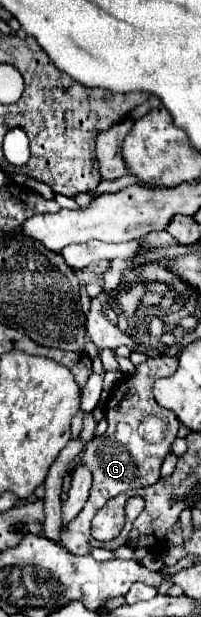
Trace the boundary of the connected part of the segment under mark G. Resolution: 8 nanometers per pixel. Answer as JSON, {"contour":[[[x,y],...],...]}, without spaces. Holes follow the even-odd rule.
{"contour":[[[159,356],[159,358],[147,358],[143,364],[137,366],[137,372],[133,376],[125,376],[113,390],[111,390],[111,398],[107,402],[107,422],[109,428],[105,434],[95,436],[93,440],[89,440],[85,444],[85,450],[79,458],[79,464],[87,466],[93,474],[93,486],[89,492],[89,500],[85,504],[85,508],[79,512],[79,516],[75,520],[71,520],[67,526],[61,528],[61,544],[73,552],[73,554],[89,554],[89,550],[93,547],[101,547],[108,550],[114,550],[126,544],[129,532],[132,528],[133,520],[139,516],[139,512],[143,510],[143,500],[141,498],[129,498],[127,506],[125,506],[125,526],[121,530],[119,536],[109,542],[96,541],[91,532],[89,532],[89,522],[93,518],[93,514],[105,506],[107,500],[115,498],[117,494],[129,490],[129,488],[143,488],[143,486],[151,486],[159,480],[159,470],[161,464],[165,460],[165,456],[171,452],[171,444],[177,438],[177,430],[179,430],[179,420],[173,412],[165,410],[163,406],[157,404],[155,396],[153,396],[153,384],[159,378],[171,376],[177,370],[177,358],[175,356]],[[143,420],[163,420],[165,432],[163,438],[159,442],[149,442],[143,436]]]}

